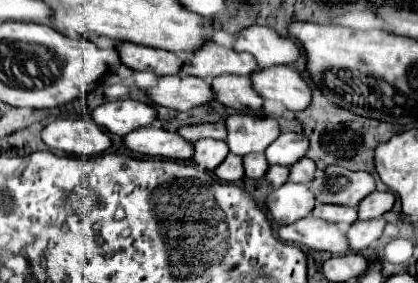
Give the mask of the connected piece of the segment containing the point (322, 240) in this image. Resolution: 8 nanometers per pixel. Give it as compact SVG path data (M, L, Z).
M312 215L290 225L282 225L278 229L278 235L282 241L288 243L292 241L294 245L306 245L308 249L316 251L330 251L334 255L344 255L350 251L348 239L338 225Z

